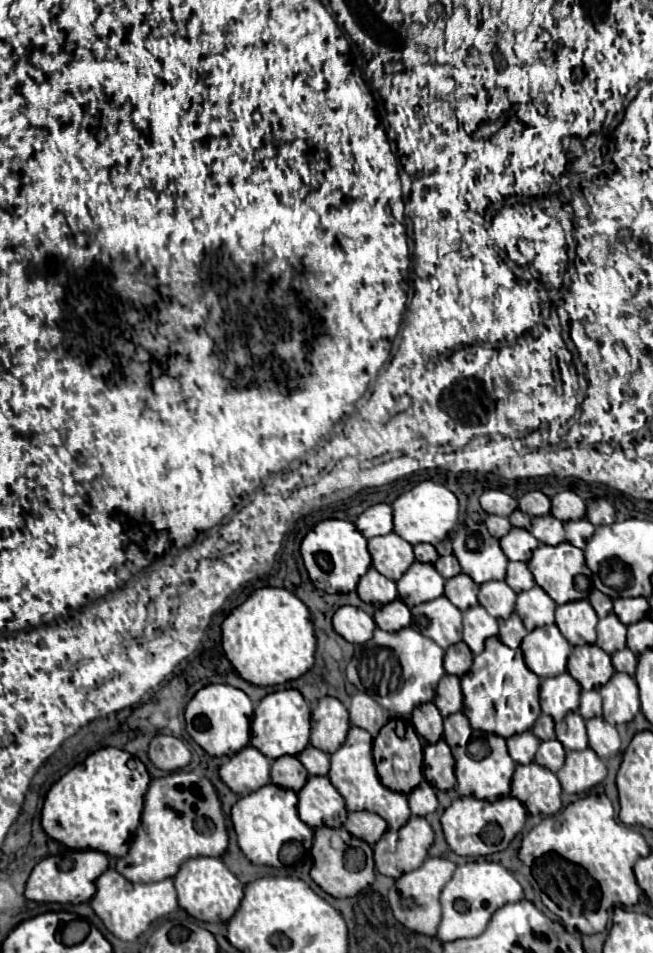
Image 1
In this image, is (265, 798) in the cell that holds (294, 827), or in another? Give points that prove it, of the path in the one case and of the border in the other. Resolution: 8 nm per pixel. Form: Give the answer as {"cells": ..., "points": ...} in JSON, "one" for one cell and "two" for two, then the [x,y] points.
{"cells":"one","points":[[287,814],[276,806]]}

